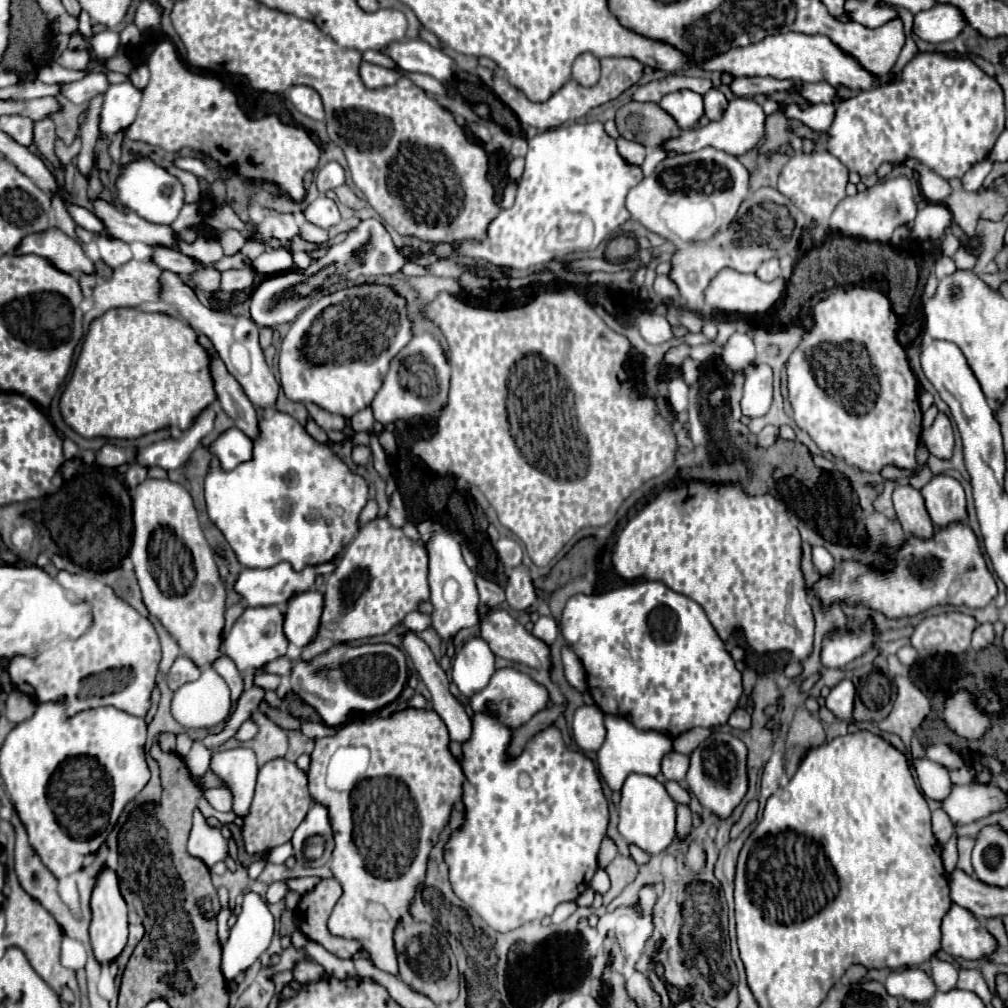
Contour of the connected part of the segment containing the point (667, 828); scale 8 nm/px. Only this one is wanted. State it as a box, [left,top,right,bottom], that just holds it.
[619,775,675,853]

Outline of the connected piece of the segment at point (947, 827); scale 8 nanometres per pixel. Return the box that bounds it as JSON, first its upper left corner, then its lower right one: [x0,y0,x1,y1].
[933,809,955,845]

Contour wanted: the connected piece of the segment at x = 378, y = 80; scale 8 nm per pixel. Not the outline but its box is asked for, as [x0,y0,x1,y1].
[359,61,401,89]

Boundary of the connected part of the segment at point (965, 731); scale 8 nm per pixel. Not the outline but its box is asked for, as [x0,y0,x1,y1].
[941,691,989,739]

